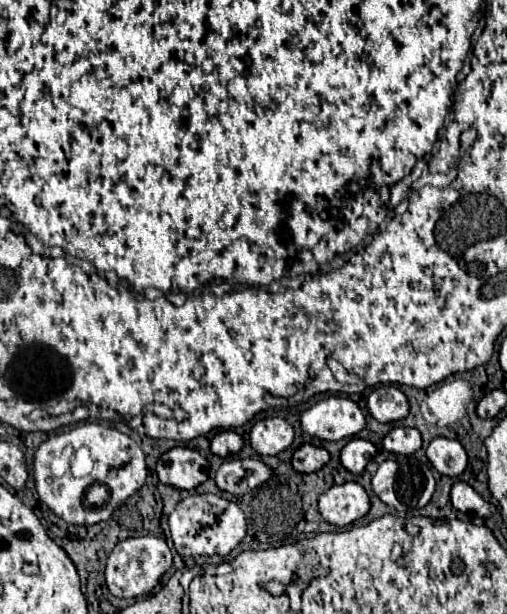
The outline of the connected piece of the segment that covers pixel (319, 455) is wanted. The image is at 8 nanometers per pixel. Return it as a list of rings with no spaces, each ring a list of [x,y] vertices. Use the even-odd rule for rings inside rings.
[[[309,443],[301,445],[293,453],[293,469],[299,473],[315,473],[327,463],[329,463],[329,453],[321,447],[313,447]]]

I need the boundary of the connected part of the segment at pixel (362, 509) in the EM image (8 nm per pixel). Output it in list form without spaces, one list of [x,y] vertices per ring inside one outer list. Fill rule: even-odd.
[[[355,481],[333,485],[319,497],[321,517],[335,527],[347,527],[357,519],[361,519],[367,511],[369,497],[365,489]]]

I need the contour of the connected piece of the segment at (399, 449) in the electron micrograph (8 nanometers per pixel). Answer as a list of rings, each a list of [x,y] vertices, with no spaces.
[[[395,427],[385,435],[383,447],[391,453],[411,455],[421,449],[421,433],[411,427]]]

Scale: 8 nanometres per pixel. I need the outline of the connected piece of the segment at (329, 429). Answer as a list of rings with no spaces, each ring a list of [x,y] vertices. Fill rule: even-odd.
[[[325,397],[301,415],[301,427],[311,437],[321,441],[339,441],[359,433],[365,425],[365,415],[359,405],[345,397]]]

